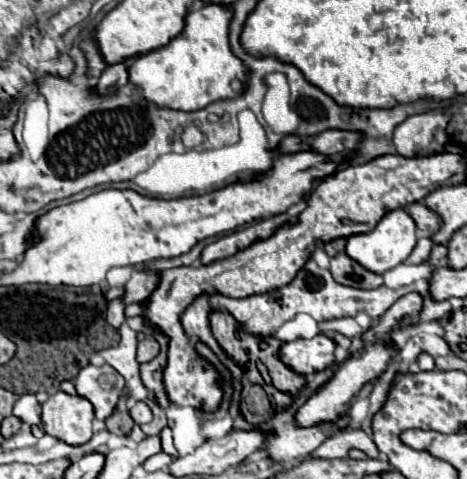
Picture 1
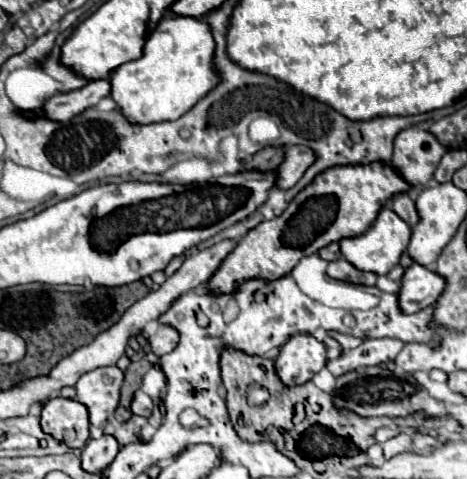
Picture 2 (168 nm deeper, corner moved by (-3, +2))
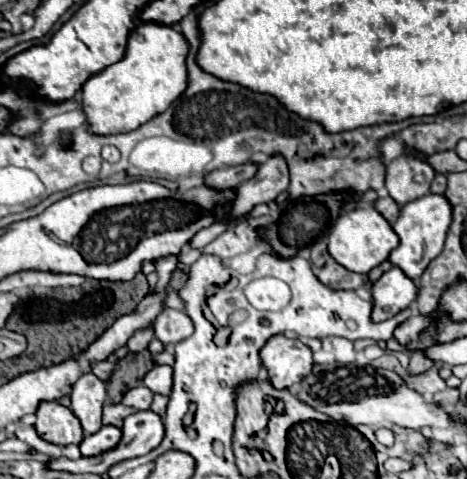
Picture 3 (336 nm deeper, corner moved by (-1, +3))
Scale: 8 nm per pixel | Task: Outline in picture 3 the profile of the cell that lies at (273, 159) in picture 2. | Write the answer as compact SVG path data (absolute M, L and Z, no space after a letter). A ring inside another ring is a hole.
M242 164L242 166L230 166L230 168L218 168L206 174L204 184L212 190L232 190L240 186L242 182L250 180L256 174L254 164Z

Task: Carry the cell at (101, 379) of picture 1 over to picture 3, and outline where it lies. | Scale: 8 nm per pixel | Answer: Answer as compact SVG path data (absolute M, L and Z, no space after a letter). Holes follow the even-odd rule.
M86 372L78 378L72 390L72 406L70 410L80 420L82 430L86 436L96 434L102 428L102 404L106 402L108 394L104 382L98 380L92 372Z

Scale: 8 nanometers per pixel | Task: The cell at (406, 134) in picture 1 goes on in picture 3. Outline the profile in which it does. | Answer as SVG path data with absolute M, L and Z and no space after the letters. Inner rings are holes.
M402 152L396 160L386 166L386 188L398 206L404 206L416 198L422 198L430 192L430 182L434 170L428 166L424 156ZM422 174L424 180L416 182L414 176Z

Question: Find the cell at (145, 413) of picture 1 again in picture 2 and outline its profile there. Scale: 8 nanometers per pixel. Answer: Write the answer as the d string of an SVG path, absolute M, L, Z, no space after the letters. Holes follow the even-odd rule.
M136 391L134 393L134 399L132 399L132 413L134 415L140 415L140 417L150 417L150 413L152 413L152 399L146 395L146 393L142 393L142 391Z

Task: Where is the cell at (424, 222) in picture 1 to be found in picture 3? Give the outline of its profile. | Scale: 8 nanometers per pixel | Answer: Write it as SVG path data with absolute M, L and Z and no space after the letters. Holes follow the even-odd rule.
M386 196L386 198L378 198L376 202L374 202L374 208L390 222L390 224L394 224L396 222L396 218L398 218L398 204L390 198L390 196Z

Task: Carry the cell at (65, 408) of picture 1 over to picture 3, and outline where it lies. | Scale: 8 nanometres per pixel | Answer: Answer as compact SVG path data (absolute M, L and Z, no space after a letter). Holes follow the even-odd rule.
M42 402L36 412L38 436L56 446L80 444L84 438L82 426L70 408L58 402Z

